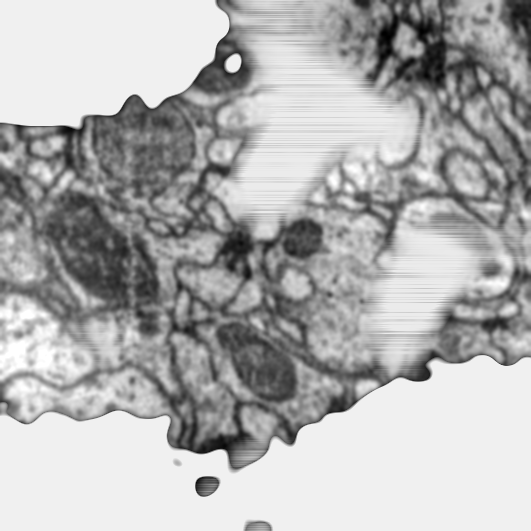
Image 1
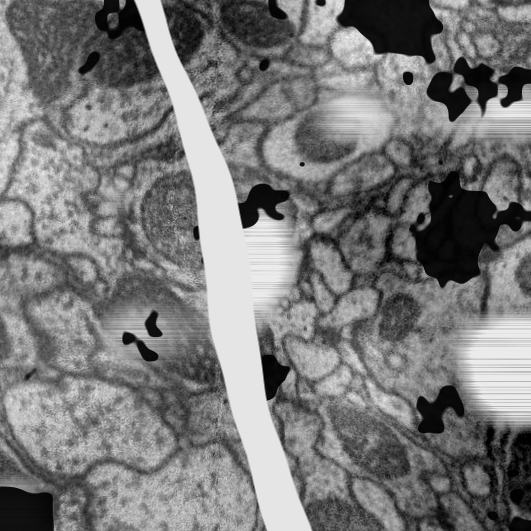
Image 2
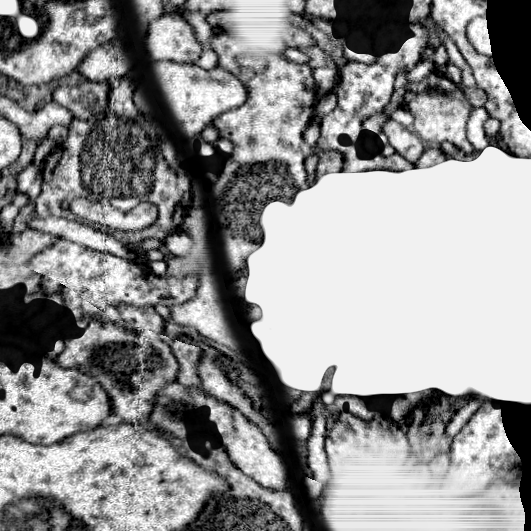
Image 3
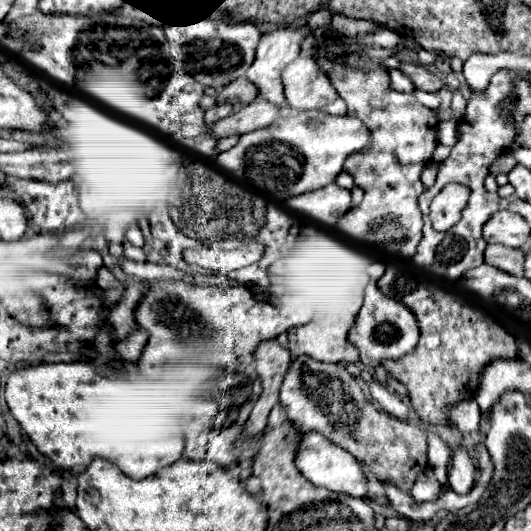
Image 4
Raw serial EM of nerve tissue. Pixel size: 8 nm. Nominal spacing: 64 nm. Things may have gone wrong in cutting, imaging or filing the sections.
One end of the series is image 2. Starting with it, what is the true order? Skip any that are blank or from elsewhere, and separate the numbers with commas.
2, 1, 4, 3

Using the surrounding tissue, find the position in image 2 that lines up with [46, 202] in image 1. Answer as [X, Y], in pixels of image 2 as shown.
[105, 284]

